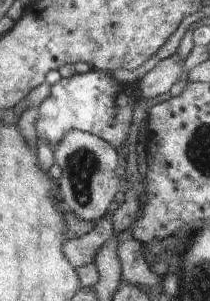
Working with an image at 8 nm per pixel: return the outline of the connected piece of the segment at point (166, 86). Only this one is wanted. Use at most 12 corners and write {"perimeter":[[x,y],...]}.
{"perimeter":[[175,53],[144,75],[143,98],[170,92],[182,73],[184,57]]}

